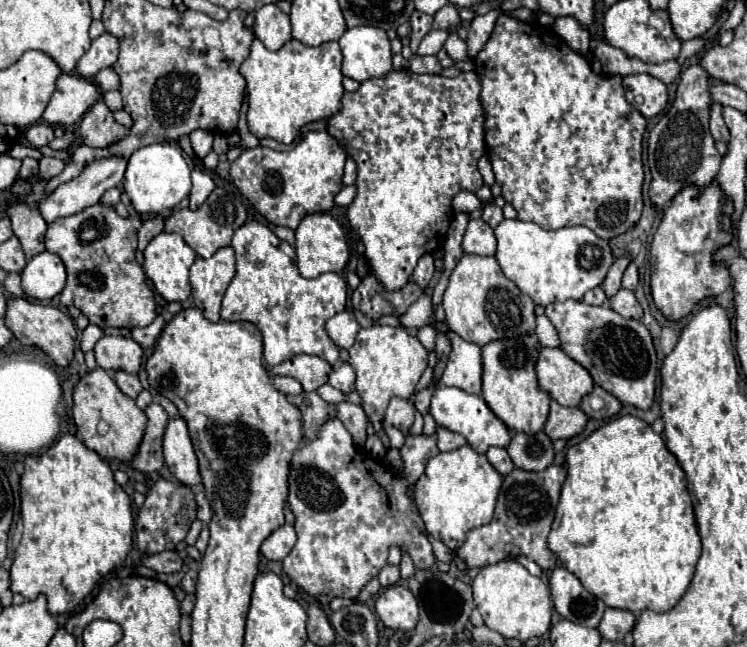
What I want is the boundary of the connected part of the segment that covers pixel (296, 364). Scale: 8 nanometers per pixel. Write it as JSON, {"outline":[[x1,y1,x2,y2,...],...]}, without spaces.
{"outline":[[294,355,292,359,286,359,284,363,272,367,270,373,290,375,298,379,306,391,316,391,328,381,328,371,332,371,332,365,318,355]]}

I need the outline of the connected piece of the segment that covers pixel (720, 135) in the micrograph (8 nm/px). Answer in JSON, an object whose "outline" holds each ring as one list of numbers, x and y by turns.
{"outline":[[714,103,714,105,712,105,712,111,710,111,710,133,712,133,714,141,724,141,724,143,728,143,730,133,728,133,728,127,726,127,724,119,722,119,720,109,722,109,720,103]]}

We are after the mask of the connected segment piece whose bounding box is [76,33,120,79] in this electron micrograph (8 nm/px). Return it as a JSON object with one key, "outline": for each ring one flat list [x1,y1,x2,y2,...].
{"outline":[[100,35,98,39,92,41,90,49,84,53,84,57,78,61,76,69,84,79,92,79,100,69,112,67,118,59,120,43,114,35]]}

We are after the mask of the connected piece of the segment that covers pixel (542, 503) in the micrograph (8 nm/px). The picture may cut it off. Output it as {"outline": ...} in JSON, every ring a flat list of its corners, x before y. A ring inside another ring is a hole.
{"outline":[[550,465,544,471,520,471,514,469,504,477,494,519,498,527,478,527,466,535,464,545,456,551,468,567,486,567,502,559,526,555,536,561,544,571,556,567,556,555,548,549,546,539,554,521,554,507,558,505,560,489,566,479,566,469,560,465],[526,529,526,531,522,531]]}

